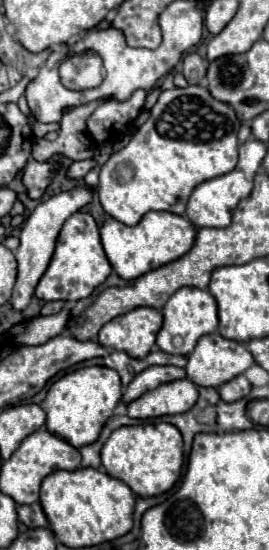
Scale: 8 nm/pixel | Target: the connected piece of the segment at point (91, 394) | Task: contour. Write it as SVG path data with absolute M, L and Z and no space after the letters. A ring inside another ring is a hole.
M82 367L54 381L40 407L46 413L46 429L50 433L66 439L74 447L84 447L98 439L106 419L112 415L120 399L122 399L122 387L120 387L120 377L114 369Z

